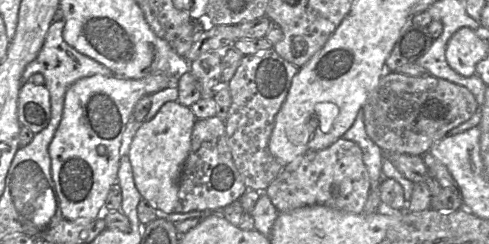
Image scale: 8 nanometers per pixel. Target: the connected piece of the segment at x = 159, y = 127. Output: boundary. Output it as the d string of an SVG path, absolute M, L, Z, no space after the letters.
M178 101L165 103L149 121L139 124L129 150L135 185L141 196L161 214L175 212L183 165L191 150L191 136L197 118L190 107Z

